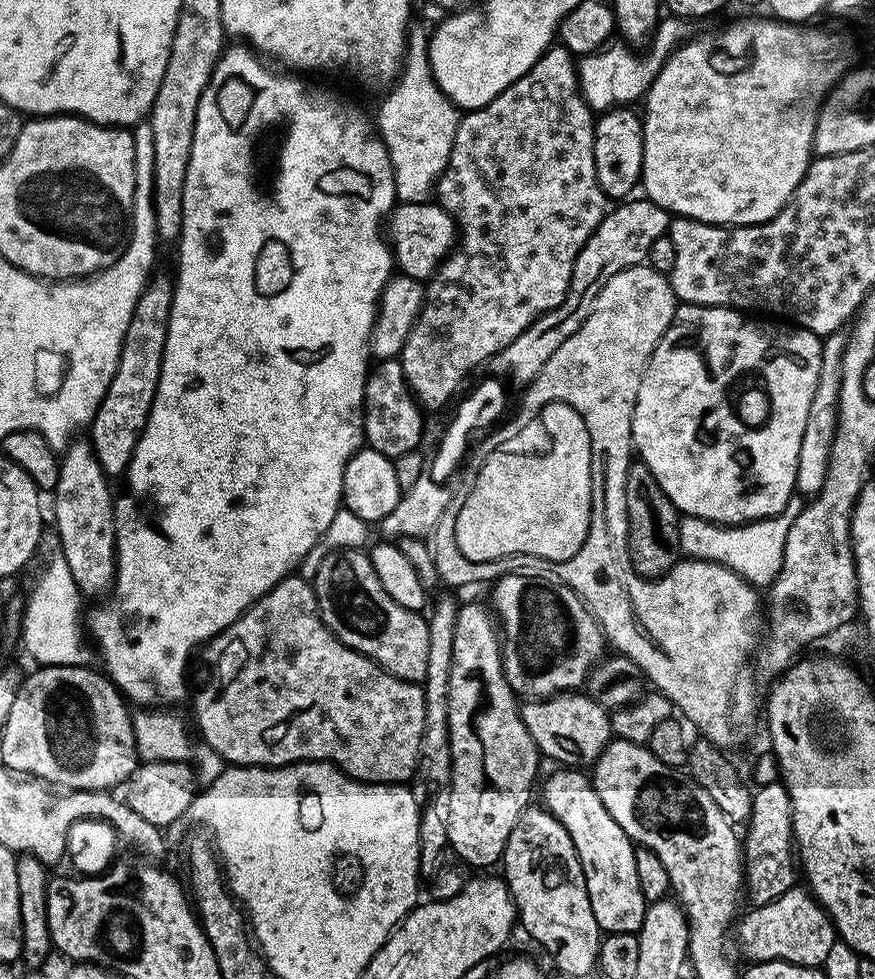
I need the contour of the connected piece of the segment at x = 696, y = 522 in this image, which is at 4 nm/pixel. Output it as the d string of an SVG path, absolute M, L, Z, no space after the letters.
M792 495L790 502L778 514L764 520L755 520L749 524L711 524L697 516L684 516L680 521L680 550L685 557L694 560L709 560L721 564L735 572L741 580L747 580L753 586L770 586L782 570L782 558L786 550L786 534L798 518L802 500L799 495Z

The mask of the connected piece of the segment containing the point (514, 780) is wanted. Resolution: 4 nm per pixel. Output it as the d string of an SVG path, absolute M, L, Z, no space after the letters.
M468 604L457 611L448 695L448 725L452 751L448 842L451 851L465 864L473 869L480 868L476 870L488 870L491 869L488 868L491 864L501 863L506 842L510 838L510 830L514 830L518 818L533 803L532 787L536 784L536 771L540 768L540 760L542 761L542 753L530 738L524 719L520 717L518 697L506 682L498 621L485 605L484 608L480 604Z

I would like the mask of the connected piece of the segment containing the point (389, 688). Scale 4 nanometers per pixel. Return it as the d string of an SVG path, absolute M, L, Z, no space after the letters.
M299 574L288 576L278 582L260 600L256 600L247 608L225 632L218 633L208 641L203 649L204 660L208 663L208 681L200 688L196 696L196 724L204 735L204 740L232 766L255 766L257 768L283 768L286 764L301 762L327 762L340 769L345 776L359 780L361 784L399 784L407 785L416 772L418 750L422 742L422 726L424 725L424 689L421 685L412 684L408 680L399 680L391 676L385 668L356 652L340 641L340 637L322 622L316 591L311 583Z

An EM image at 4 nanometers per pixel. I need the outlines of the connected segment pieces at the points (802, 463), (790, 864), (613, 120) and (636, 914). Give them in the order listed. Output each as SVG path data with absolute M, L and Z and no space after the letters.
M843 331L832 333L823 341L822 370L818 378L818 386L814 390L814 398L810 402L810 414L806 418L806 430L802 434L802 450L798 450L798 474L796 475L796 492L801 497L811 498L824 491L828 463L830 462L830 446L836 433L836 403L840 389L840 359L844 353Z
M783 783L762 785L753 791L747 828L748 837L745 835L742 840L747 903L755 906L774 902L774 898L782 898L786 890L798 884L798 853L792 838L792 803Z
M635 107L612 108L609 112L595 117L594 170L598 186L605 197L612 202L620 202L631 197L641 183L642 154L644 153L644 122Z
M564 766L544 784L543 807L566 826L574 842L574 850L582 862L590 906L601 933L639 933L644 921L646 901L638 886L636 848L631 838L610 818L602 798L592 789L592 781L583 771Z

